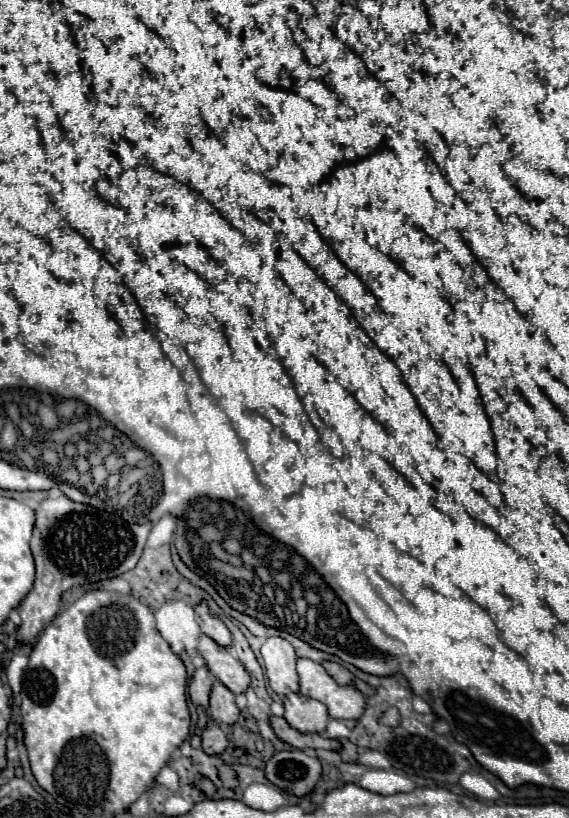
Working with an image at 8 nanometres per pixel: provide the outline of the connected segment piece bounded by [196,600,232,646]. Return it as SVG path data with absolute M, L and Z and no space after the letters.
M202 600L196 606L196 620L198 620L198 624L200 624L200 628L202 628L202 632L206 636L210 636L212 640L216 640L220 646L230 646L230 642L232 642L230 630L226 628L226 624L218 616L214 616L210 612L206 600Z

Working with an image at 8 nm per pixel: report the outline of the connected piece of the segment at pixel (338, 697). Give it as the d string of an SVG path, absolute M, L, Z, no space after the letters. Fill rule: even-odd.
M300 658L296 670L300 676L300 694L324 702L332 718L358 720L364 714L368 698L352 684L338 684L322 664Z

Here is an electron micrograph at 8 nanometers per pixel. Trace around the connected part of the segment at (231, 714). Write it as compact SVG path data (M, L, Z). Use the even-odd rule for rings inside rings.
M216 680L210 694L210 716L220 724L234 724L240 716L234 694L220 680Z

